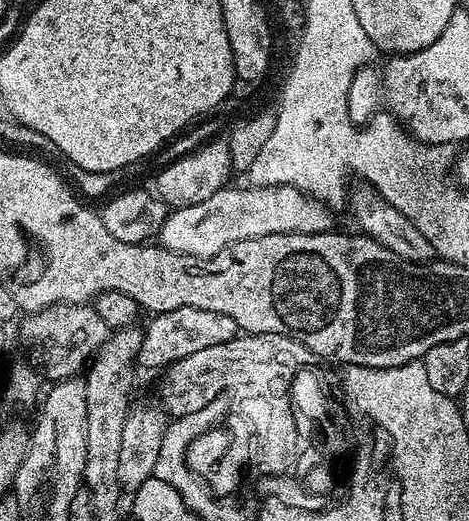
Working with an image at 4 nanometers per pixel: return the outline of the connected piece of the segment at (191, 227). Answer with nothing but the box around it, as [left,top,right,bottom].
[161,185,335,259]

